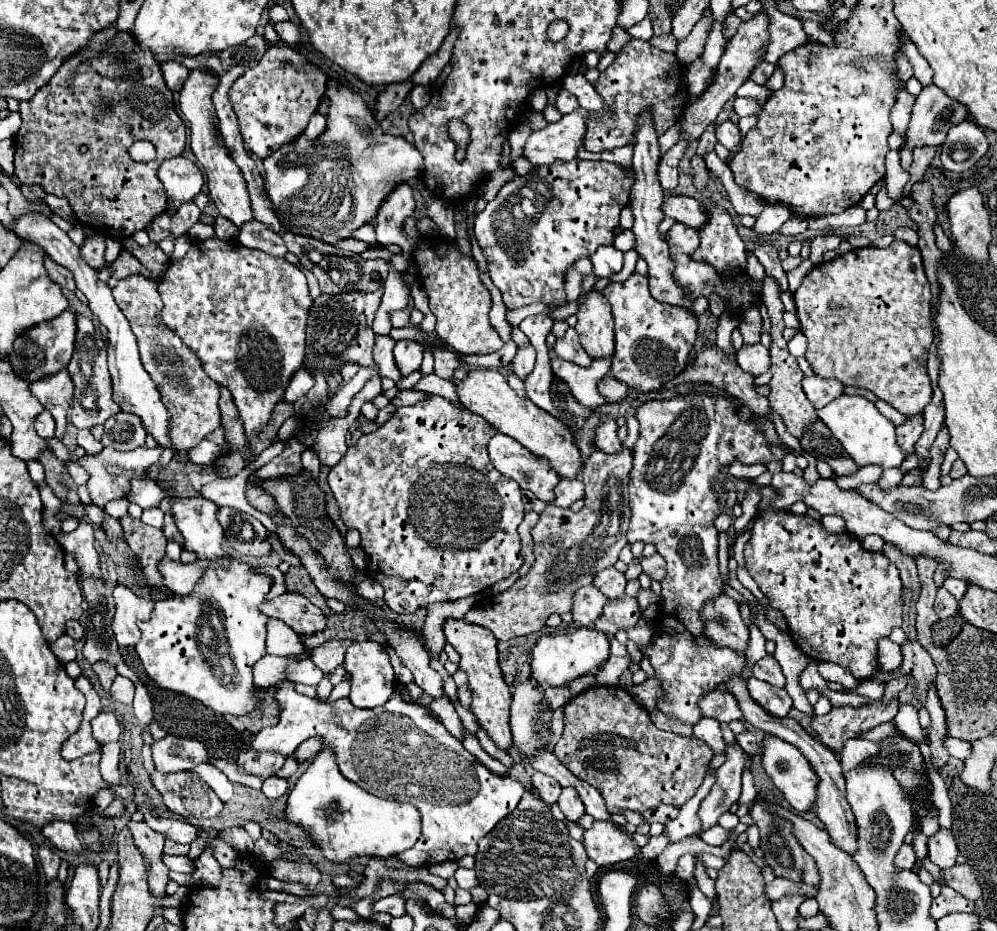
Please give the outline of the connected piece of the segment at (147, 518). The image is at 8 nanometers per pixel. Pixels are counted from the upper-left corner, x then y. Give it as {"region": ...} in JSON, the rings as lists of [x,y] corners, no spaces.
{"region":[[[156,506],[156,508],[150,508],[150,510],[144,510],[142,518],[140,518],[144,524],[150,524],[154,528],[162,528],[162,520],[164,520],[164,512]]]}

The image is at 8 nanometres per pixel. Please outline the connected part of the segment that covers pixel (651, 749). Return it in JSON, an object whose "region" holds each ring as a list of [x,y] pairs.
{"region":[[[592,686],[564,706],[564,734],[554,746],[554,754],[574,776],[600,790],[610,814],[622,814],[624,810],[644,812],[658,804],[686,804],[702,784],[708,762],[712,760],[712,750],[696,736],[658,730],[648,712],[618,686]]]}

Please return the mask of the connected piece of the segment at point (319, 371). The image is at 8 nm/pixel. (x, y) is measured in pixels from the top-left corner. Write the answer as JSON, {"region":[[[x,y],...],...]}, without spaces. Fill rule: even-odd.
{"region":[[[380,290],[372,294],[338,294],[338,296],[318,296],[308,312],[306,326],[306,356],[304,366],[314,376],[316,384],[306,394],[312,406],[324,406],[328,400],[328,374],[340,370],[344,364],[360,364],[360,366],[376,366],[372,360],[374,346],[374,314],[380,306]]]}

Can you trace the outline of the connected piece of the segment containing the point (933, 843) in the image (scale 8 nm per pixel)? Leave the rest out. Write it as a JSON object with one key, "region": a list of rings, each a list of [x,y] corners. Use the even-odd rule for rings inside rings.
{"region":[[[938,830],[936,836],[932,836],[928,840],[928,848],[930,848],[930,860],[940,866],[940,868],[952,868],[956,864],[956,856],[958,856],[958,848],[954,842],[954,836],[948,830]]]}

